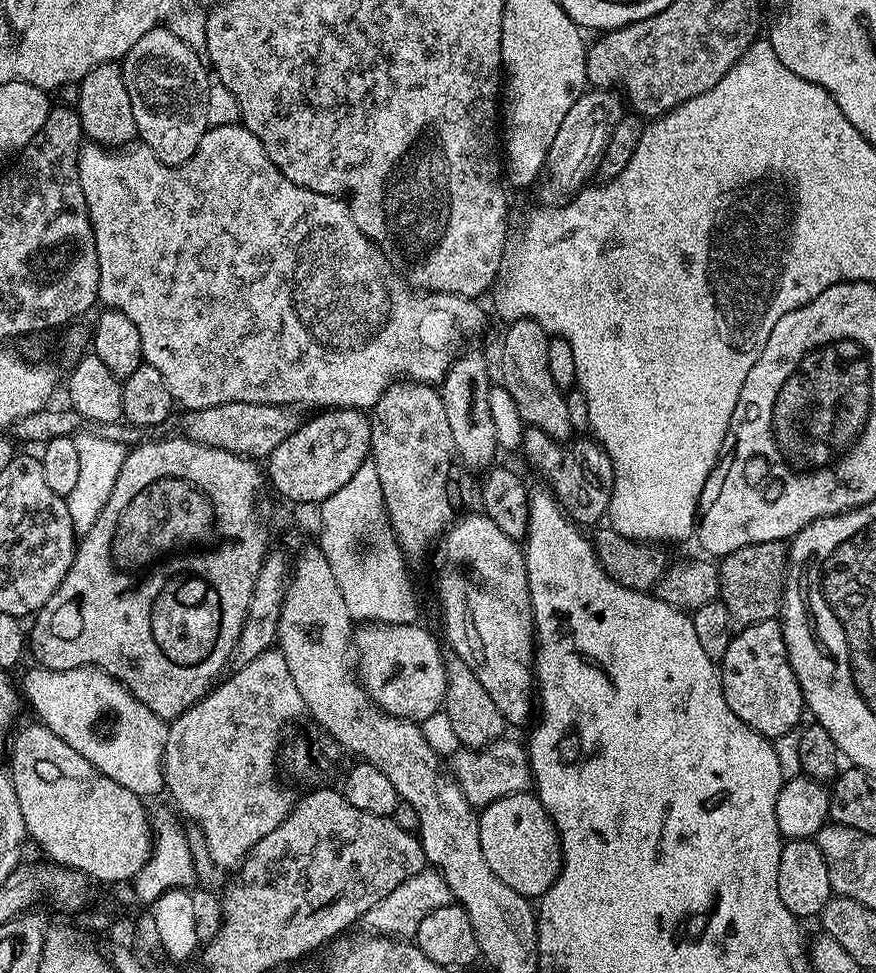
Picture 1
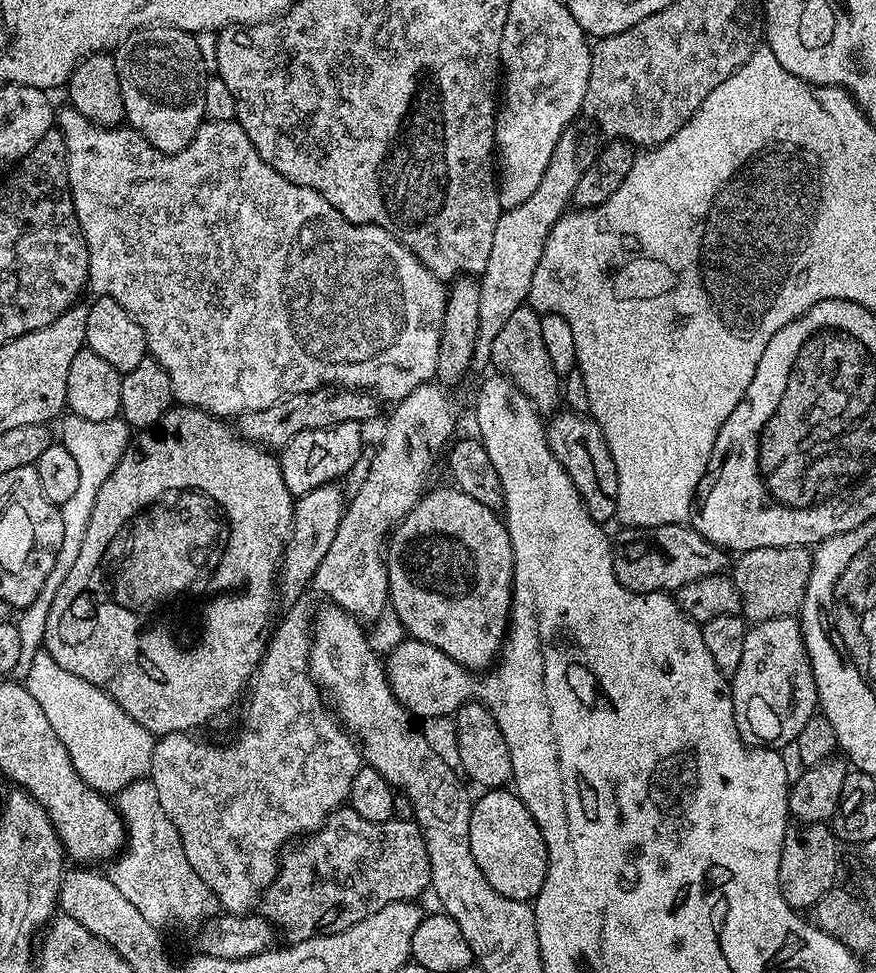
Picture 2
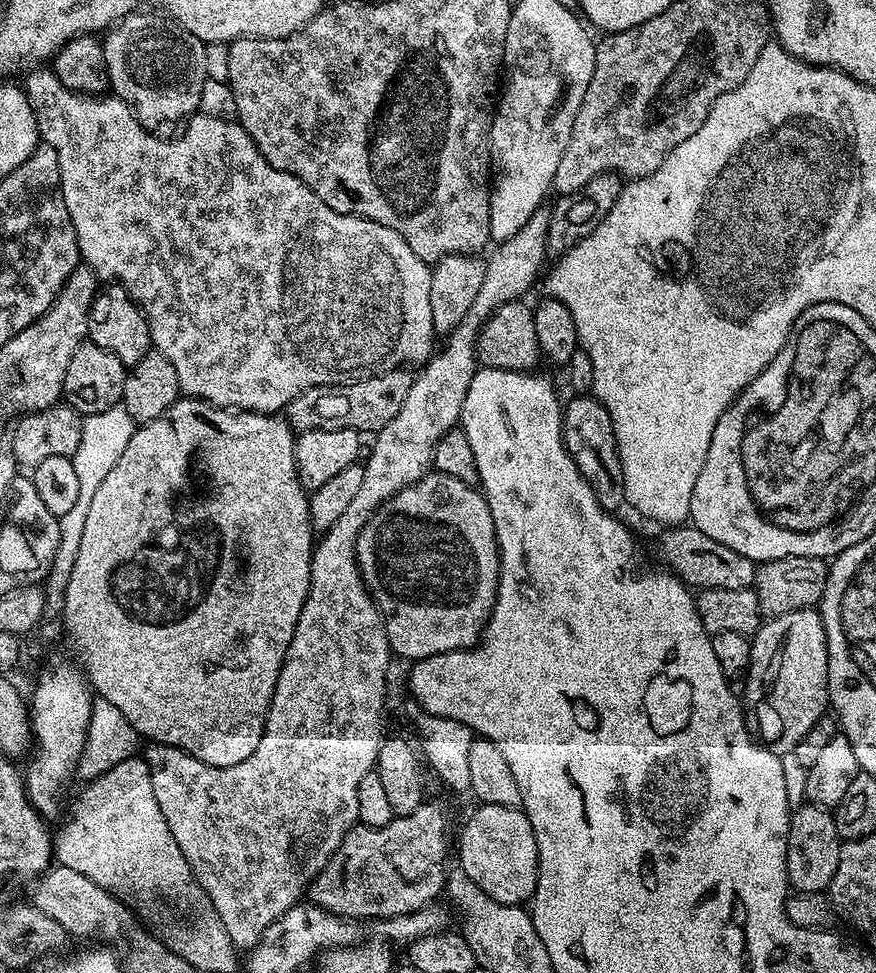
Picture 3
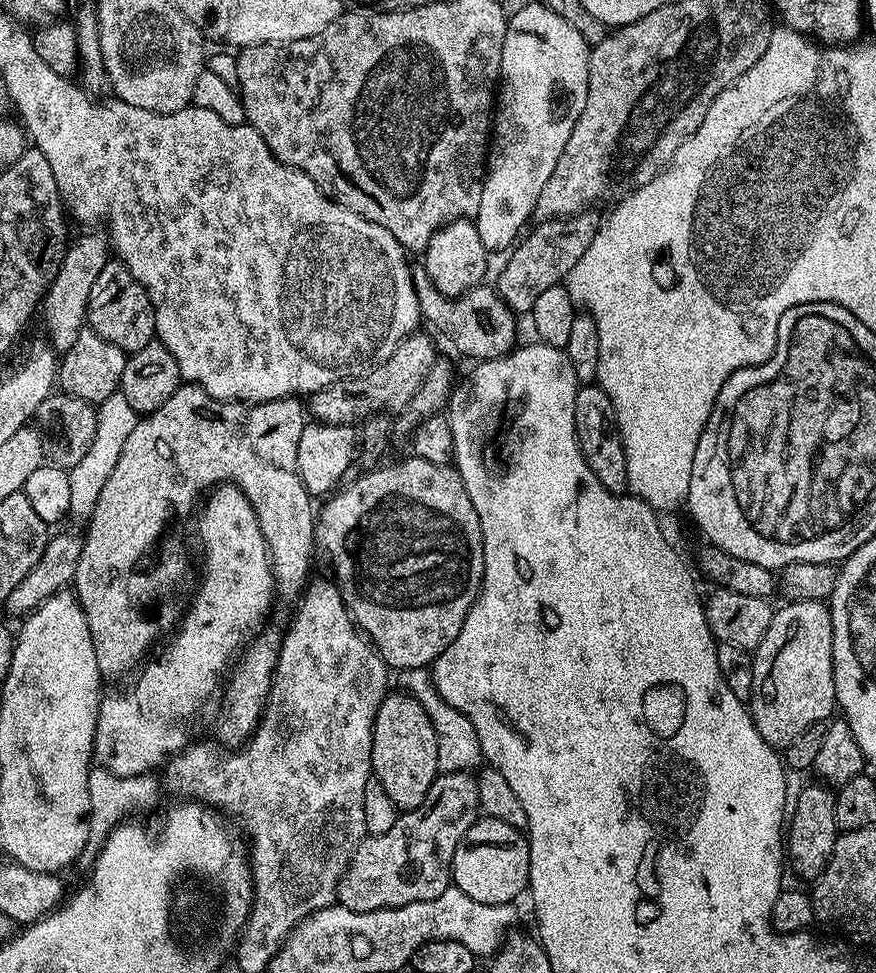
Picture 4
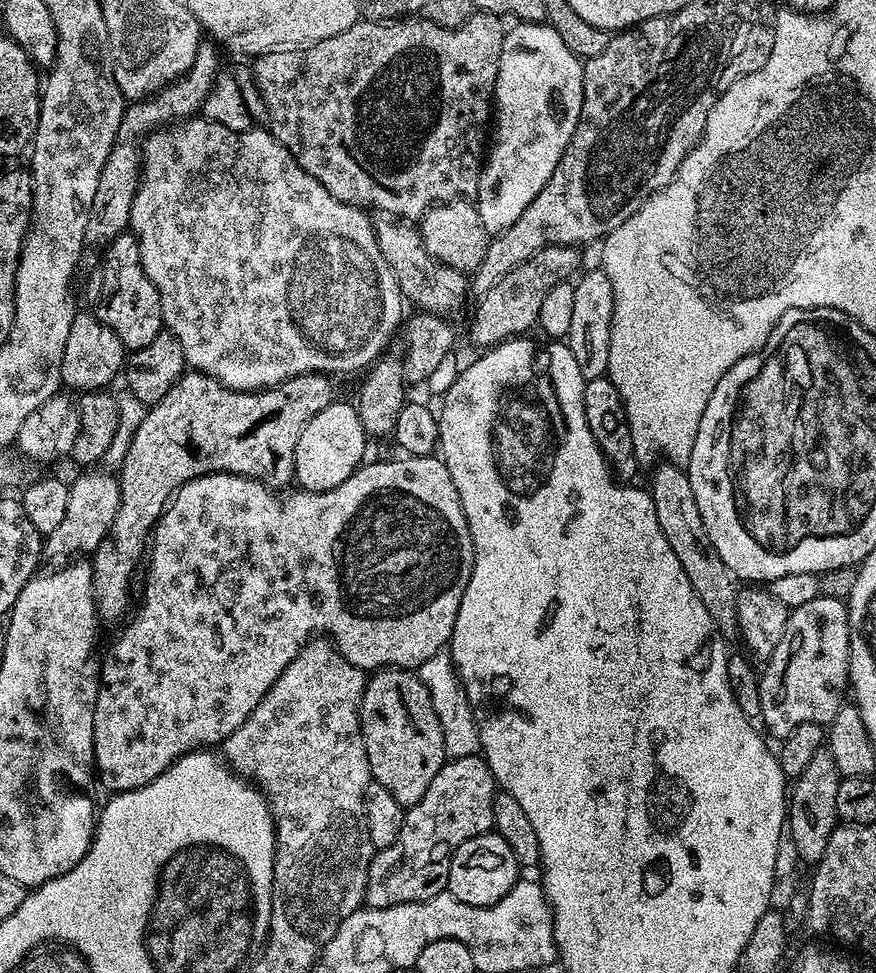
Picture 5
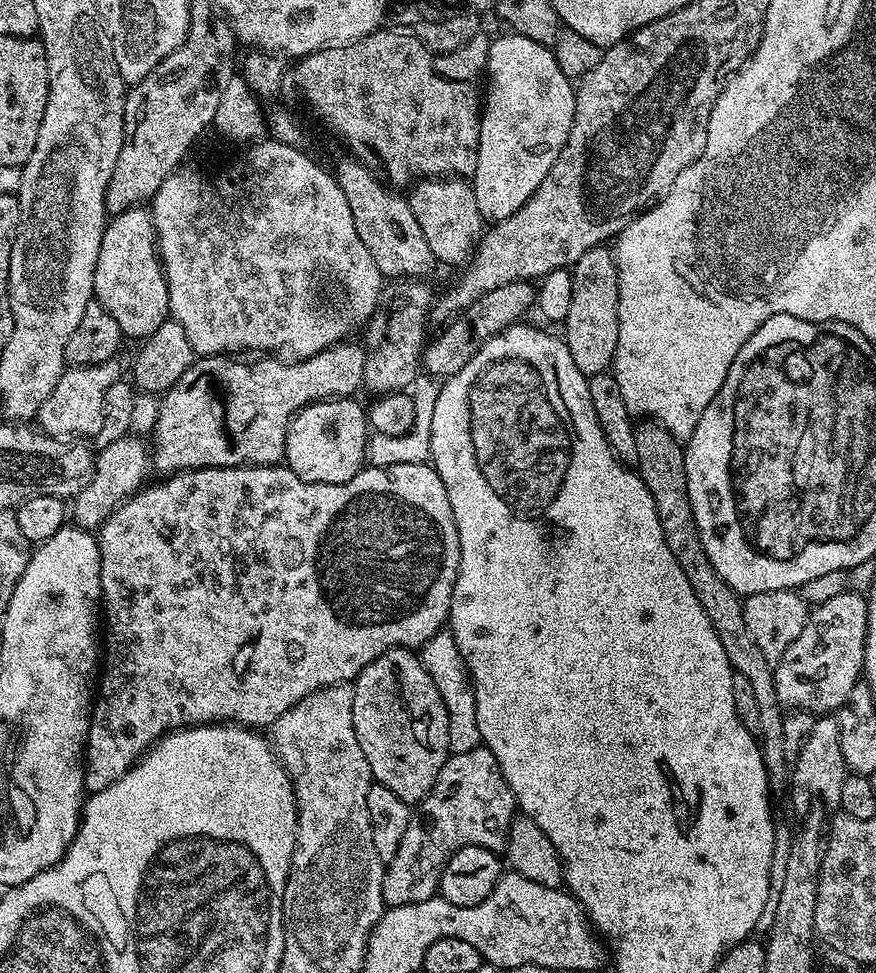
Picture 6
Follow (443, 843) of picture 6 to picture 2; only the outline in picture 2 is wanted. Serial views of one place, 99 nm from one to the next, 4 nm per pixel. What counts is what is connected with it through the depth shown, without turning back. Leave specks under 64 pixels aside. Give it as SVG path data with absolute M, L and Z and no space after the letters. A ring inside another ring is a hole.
M341 806L324 821L321 828L307 833L292 847L280 856L276 876L258 901L259 915L264 916L288 942L346 930L362 922L362 918L378 914L378 910L396 900L415 901L420 898L416 896L429 891L432 882L430 854L426 852L424 835L415 819L366 822L366 818L362 818L362 814L355 812L351 806Z

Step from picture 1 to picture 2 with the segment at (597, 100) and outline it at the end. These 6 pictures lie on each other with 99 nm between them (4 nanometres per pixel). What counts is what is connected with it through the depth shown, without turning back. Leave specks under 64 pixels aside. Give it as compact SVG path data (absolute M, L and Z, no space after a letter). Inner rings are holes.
M569 126L562 138L558 138L558 146L554 146L554 154L550 154L550 166L546 166L546 174L542 174L542 182L535 188L534 194L530 194L522 206L501 211L498 227L494 229L494 242L490 245L490 262L486 262L486 270L478 277L478 336L472 359L477 369L489 367L494 338L498 338L502 326L510 322L510 314L525 307L546 238L550 238L552 227L569 211L574 186L578 186L578 178L582 178L592 161L590 152L588 156L587 150L580 145L579 130L576 126Z

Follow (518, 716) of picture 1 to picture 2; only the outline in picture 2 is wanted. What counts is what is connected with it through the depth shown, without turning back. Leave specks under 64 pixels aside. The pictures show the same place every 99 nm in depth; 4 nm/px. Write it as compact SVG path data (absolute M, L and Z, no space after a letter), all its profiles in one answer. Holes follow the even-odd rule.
M455 486L425 491L410 511L401 518L386 540L386 563L388 565L388 598L391 611L400 619L405 633L413 640L421 640L445 652L454 662L469 670L487 670L495 665L504 637L508 635L508 622L512 615L512 579L514 578L514 550L510 546L510 534L503 519L493 509L482 506L470 494L462 494Z

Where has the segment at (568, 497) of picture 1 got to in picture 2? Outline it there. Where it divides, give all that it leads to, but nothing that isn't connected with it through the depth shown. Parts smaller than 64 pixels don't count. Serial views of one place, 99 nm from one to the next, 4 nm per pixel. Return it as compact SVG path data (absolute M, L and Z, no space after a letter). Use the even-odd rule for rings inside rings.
M560 410L547 421L546 435L554 458L558 458L562 470L570 474L570 482L574 482L578 494L587 504L590 518L605 522L611 516L615 517L618 512L618 470L598 422L588 414Z

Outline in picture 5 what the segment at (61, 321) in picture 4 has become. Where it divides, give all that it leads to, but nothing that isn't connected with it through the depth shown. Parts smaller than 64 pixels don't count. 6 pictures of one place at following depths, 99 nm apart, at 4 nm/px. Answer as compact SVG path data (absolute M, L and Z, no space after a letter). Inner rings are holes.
M201 42L196 48L196 57L188 72L160 89L155 96L137 100L125 107L112 152L106 158L106 166L102 166L102 174L98 178L98 190L94 190L94 206L90 206L90 222L86 224L84 239L89 249L106 249L110 246L110 242L114 242L114 238L125 235L130 225L130 210L134 206L134 198L140 188L142 141L157 128L171 126L181 120L195 117L203 109L216 77L222 71L216 51L218 48L215 43Z

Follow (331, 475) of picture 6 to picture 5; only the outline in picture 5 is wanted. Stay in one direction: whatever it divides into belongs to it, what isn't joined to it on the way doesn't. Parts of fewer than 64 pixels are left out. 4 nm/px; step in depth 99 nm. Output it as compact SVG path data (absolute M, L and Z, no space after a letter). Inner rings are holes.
M333 402L330 406L326 406L326 410L314 414L314 418L306 422L306 430L302 430L302 438L298 438L298 446L294 450L295 483L306 492L325 492L334 490L334 486L342 486L342 482L346 482L346 478L350 478L350 474L354 474L357 468L361 467L365 459L364 442L366 435L362 422L359 421L359 414L351 403L348 405Z

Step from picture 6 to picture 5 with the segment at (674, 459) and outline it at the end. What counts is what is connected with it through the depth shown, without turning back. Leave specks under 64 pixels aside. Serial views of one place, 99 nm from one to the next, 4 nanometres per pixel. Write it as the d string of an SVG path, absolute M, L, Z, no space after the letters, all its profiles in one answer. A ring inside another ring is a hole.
M660 462L651 472L650 491L654 514L658 514L658 526L662 526L666 542L670 542L670 550L674 550L678 562L682 562L682 570L686 570L686 578L690 578L690 586L694 586L694 594L698 594L710 618L714 618L720 635L725 638L735 637L738 632L738 580L726 562L718 558L718 550L714 550L714 542L710 542L710 534L706 534L706 526L702 523L702 514L698 514L698 502L694 502L694 490L690 487L687 471L679 464Z

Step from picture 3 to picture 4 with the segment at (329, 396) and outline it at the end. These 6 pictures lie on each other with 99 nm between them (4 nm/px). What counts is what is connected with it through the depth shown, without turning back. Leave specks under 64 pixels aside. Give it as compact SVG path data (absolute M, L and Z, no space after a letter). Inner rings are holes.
M417 330L400 343L398 350L386 363L370 369L363 376L339 380L321 392L313 392L306 400L307 415L321 424L356 426L369 416L393 414L392 412L400 412L403 408L405 411L411 405L414 394L418 394L422 382L426 382L426 374L430 374L437 359L435 342L424 330Z

